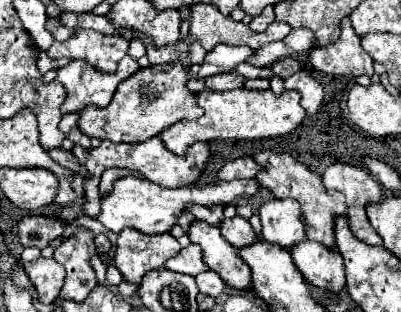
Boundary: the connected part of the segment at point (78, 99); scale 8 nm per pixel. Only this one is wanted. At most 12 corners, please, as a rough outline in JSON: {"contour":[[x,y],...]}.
{"contour":[[125,56],[115,74],[83,60],[57,70],[67,90],[61,112],[107,106],[119,86],[139,70]]}

